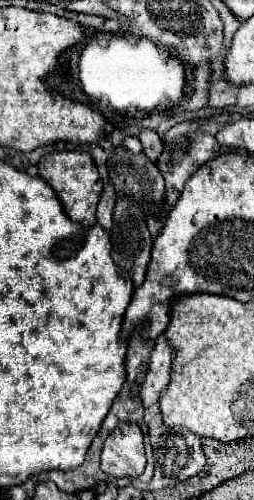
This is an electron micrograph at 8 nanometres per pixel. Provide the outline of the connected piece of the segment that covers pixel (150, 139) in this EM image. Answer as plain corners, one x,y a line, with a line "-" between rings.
142,130
138,134
138,138
142,142
142,148
144,148
144,154
148,156
148,160
152,164
156,164
158,158
160,158
160,154
162,154
162,142
160,142
158,134
154,130

